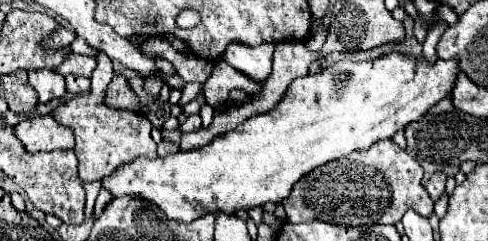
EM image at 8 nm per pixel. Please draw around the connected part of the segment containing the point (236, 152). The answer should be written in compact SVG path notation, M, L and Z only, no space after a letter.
M389 54L373 62L337 62L327 70L297 78L273 110L247 118L235 130L215 136L207 146L187 152L179 150L177 154L165 158L139 156L127 164L121 164L101 182L113 198L135 196L147 200L157 204L159 210L167 214L167 218L179 222L193 222L215 212L233 216L239 210L251 210L267 202L281 202L289 196L293 184L305 176L305 172L311 172L329 160L369 148L369 144L377 140L391 138L409 122L419 120L419 116L427 114L431 106L449 96L449 88L453 88L457 70L459 68L455 60L437 60L437 64L427 64L425 60L417 62L415 58L401 54Z

